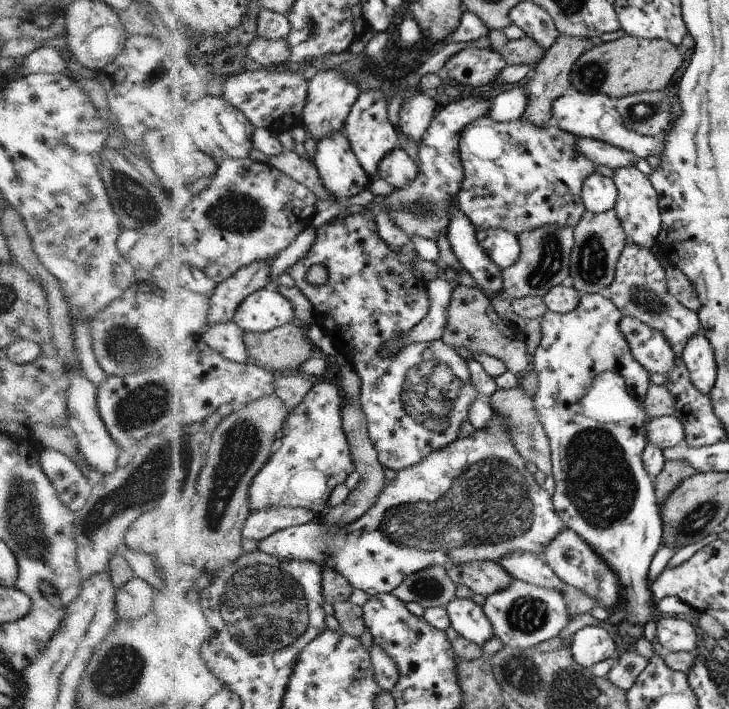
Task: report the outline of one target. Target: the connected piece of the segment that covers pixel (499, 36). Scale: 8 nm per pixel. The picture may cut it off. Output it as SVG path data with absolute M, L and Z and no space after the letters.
M489 30L490 47L497 51L508 66L513 65L537 65L545 56L545 49L540 43L536 43L528 34L524 38L510 41L500 30Z

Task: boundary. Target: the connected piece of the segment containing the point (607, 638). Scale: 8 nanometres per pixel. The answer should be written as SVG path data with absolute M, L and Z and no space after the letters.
M586 626L573 635L570 650L582 667L593 668L599 662L614 658L618 654L618 645L604 628Z

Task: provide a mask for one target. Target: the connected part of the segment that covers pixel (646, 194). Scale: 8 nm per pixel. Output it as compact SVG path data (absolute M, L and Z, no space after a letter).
M634 165L615 169L612 180L617 187L617 203L613 210L625 230L626 240L637 246L652 249L661 233L661 212L652 180L637 170Z

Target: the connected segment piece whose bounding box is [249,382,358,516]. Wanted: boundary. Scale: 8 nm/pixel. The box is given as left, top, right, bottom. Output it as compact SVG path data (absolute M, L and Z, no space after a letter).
M319 382L308 394L304 403L289 416L282 432L282 447L278 450L265 469L254 478L250 488L249 504L253 515L256 511L272 509L274 507L303 507L312 510L319 516L324 515L330 508L329 501L332 492L338 484L347 483L348 478L357 473L358 467L354 463L353 452L349 444L349 436L345 432L344 409L346 398L340 394L340 388L332 382Z

